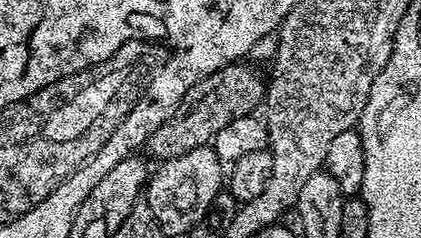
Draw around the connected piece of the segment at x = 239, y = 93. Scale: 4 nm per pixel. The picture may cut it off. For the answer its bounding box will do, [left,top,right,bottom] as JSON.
[146,62,266,162]

